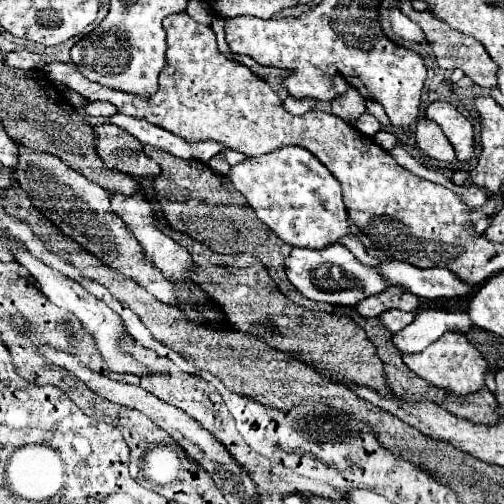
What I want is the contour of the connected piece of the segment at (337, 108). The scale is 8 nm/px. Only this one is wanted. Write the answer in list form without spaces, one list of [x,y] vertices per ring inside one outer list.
[[[352,87],[346,91],[344,97],[332,101],[332,113],[344,121],[354,121],[366,111],[366,99],[354,91]]]

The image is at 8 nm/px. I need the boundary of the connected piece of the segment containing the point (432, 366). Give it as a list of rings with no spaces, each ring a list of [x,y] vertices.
[[[448,331],[446,335],[442,335],[438,341],[434,341],[430,347],[426,347],[422,353],[414,353],[414,355],[406,353],[404,363],[418,377],[422,377],[438,387],[446,387],[454,395],[460,395],[460,397],[466,397],[466,395],[478,391],[480,387],[484,387],[484,373],[488,371],[486,361],[478,353],[478,349],[462,333],[454,333],[454,331]]]

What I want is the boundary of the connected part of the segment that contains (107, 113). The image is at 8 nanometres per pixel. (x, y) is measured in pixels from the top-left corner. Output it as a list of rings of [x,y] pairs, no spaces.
[[[88,101],[88,105],[84,107],[84,113],[86,115],[92,115],[92,117],[112,117],[116,113],[116,107],[112,103],[92,103]]]

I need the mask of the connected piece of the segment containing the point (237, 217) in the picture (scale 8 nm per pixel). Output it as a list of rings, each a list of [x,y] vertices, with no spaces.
[[[144,145],[144,153],[152,157],[154,161],[160,163],[162,173],[154,179],[154,189],[156,189],[156,199],[160,203],[164,219],[178,231],[194,237],[196,241],[208,245],[216,253],[250,253],[256,259],[260,259],[266,267],[278,289],[294,303],[312,309],[312,311],[326,311],[334,313],[338,307],[324,305],[324,303],[314,303],[300,295],[296,287],[288,281],[284,273],[284,259],[292,251],[288,243],[278,239],[278,235],[266,227],[252,211],[252,207],[246,205],[228,205],[224,193],[232,191],[232,183],[226,175],[218,175],[210,171],[210,167],[202,161],[186,161],[170,155],[164,149],[156,149],[150,145]]]

